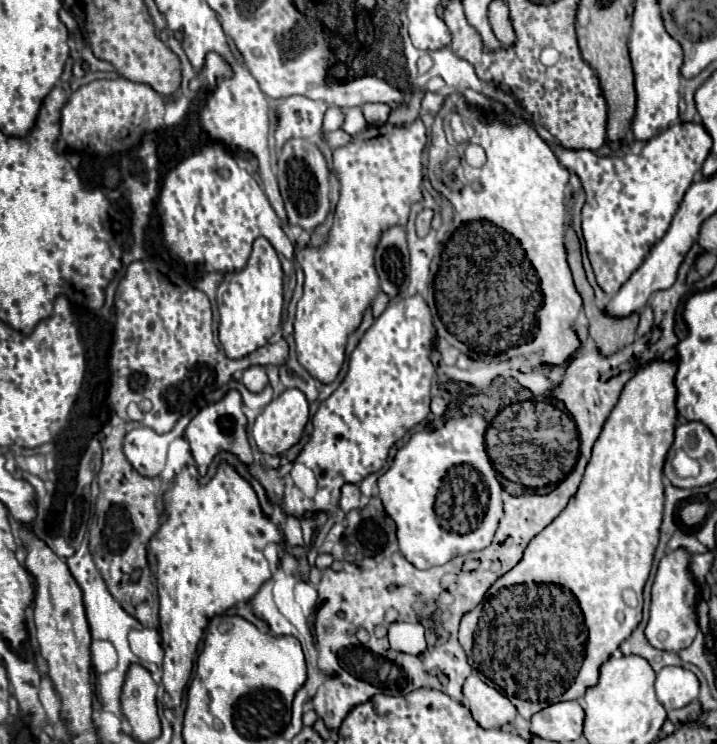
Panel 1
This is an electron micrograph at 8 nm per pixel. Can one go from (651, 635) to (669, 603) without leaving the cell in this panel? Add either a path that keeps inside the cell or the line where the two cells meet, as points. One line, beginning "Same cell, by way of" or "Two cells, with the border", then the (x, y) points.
Same cell, by way of (660, 618)

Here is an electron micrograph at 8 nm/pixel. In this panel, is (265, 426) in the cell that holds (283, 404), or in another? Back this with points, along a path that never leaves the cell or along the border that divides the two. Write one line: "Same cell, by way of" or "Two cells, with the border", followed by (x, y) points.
Same cell, by way of (267, 412)

